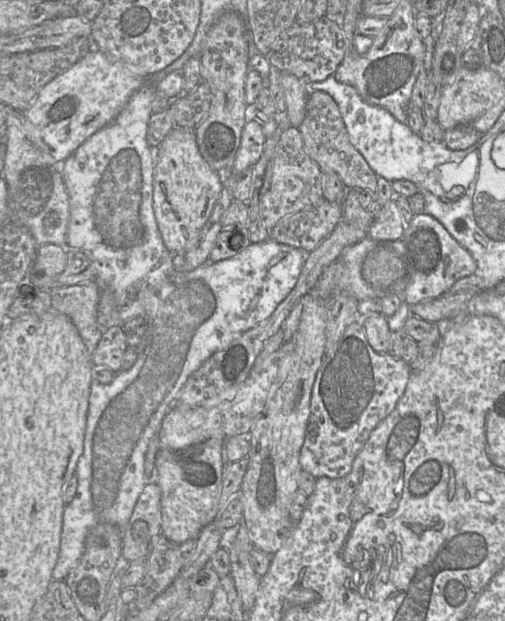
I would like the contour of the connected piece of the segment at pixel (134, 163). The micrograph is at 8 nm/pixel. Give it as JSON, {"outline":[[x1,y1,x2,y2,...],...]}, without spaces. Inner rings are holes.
{"outline":[[168,65,161,71,149,76,145,83,131,96,125,107,118,116,108,125,96,131,87,138,68,158,63,161,63,180,69,197,69,223,67,229,66,248,75,248,88,252,95,261,96,283,100,290,110,291,115,299,119,324,137,316,142,316,147,322,147,333,150,334,150,346,146,351,138,355,134,365,125,371,115,372,113,380,109,384,101,384,96,380,91,381,90,395,88,401,86,430,84,448,78,459,75,475,77,476,77,489,72,501,64,506,62,518,62,530,60,536,59,556,52,571,52,579,65,580,68,574,77,567,85,549,85,539,91,528,100,523,110,523,124,529,129,522,135,504,147,484,144,465,148,445,152,437,159,432,161,423,167,412,176,405,177,397,188,378,215,352,224,349,234,339,244,332,259,325,268,319,277,306,294,289,302,268,307,258,307,252,289,245,280,244,271,238,264,242,250,243,249,246,238,255,219,262,208,262,193,271,177,272,173,267,173,254,166,248,159,231,152,206,153,173,155,163,155,149,147,142,146,134,148,121,151,113,151,102,156,93,157,83,167,74,177,71]]}

